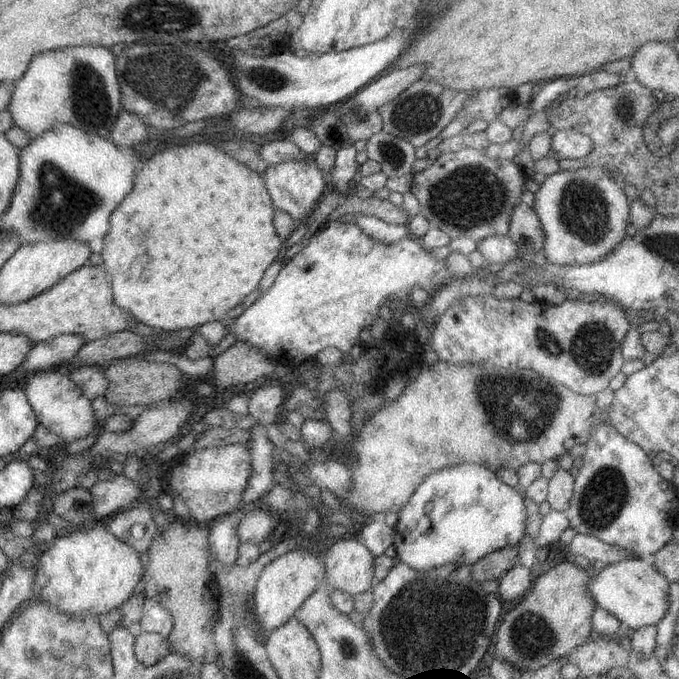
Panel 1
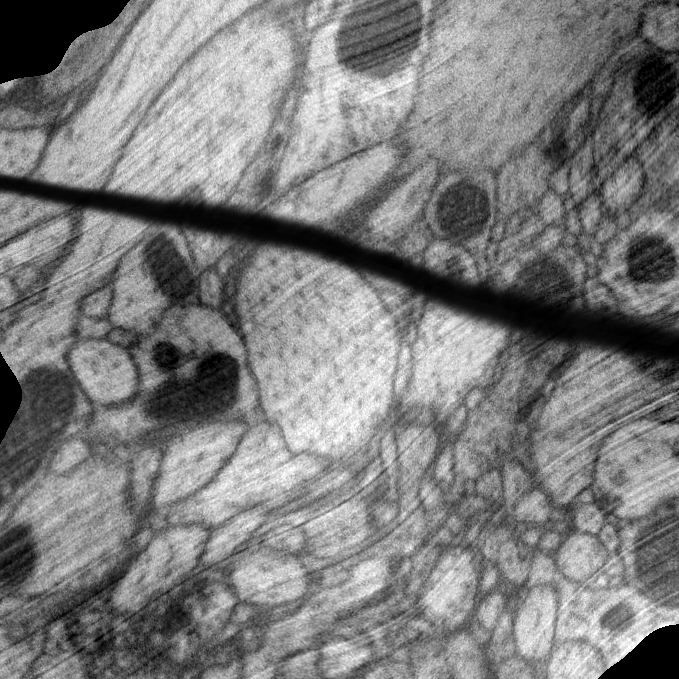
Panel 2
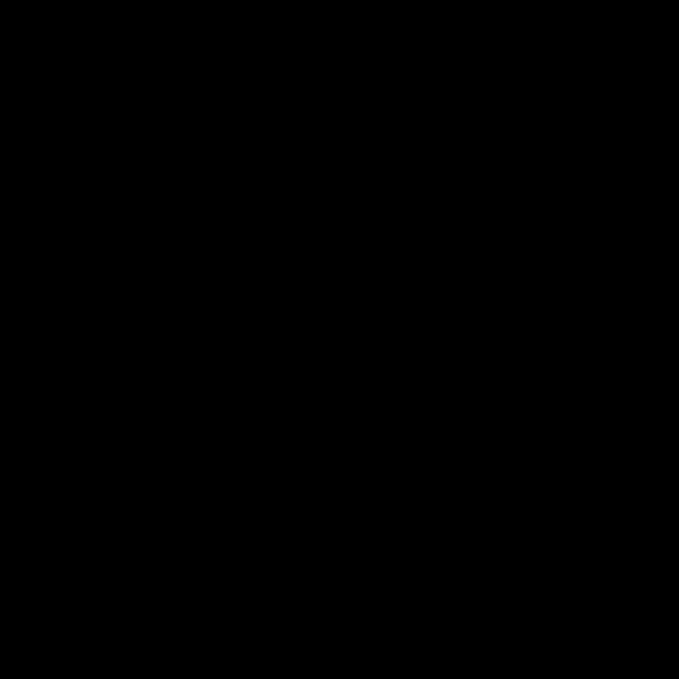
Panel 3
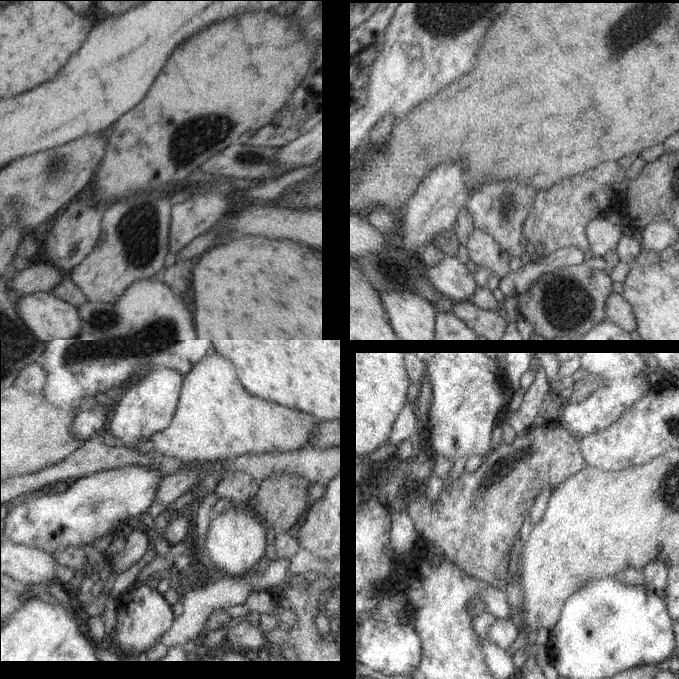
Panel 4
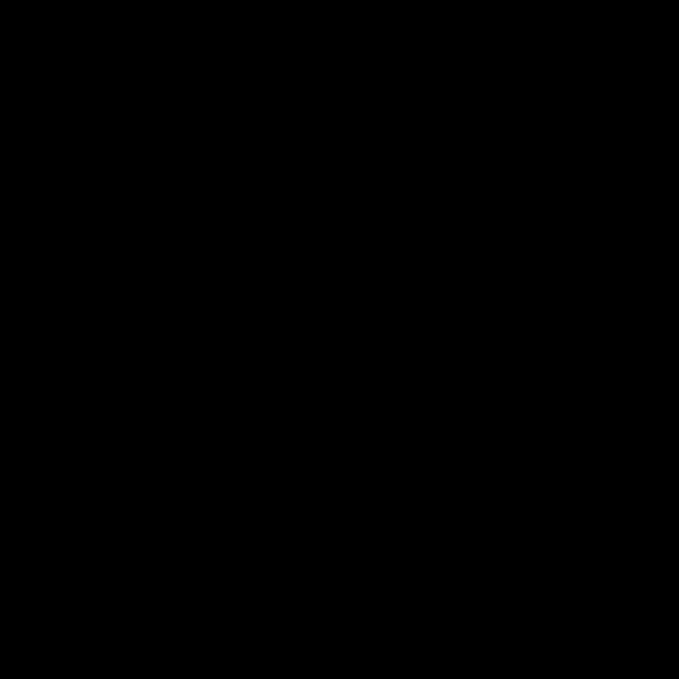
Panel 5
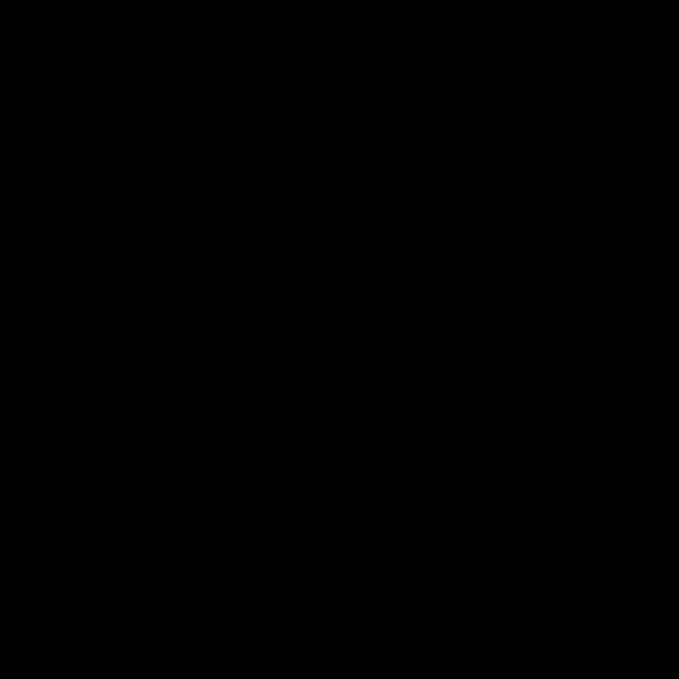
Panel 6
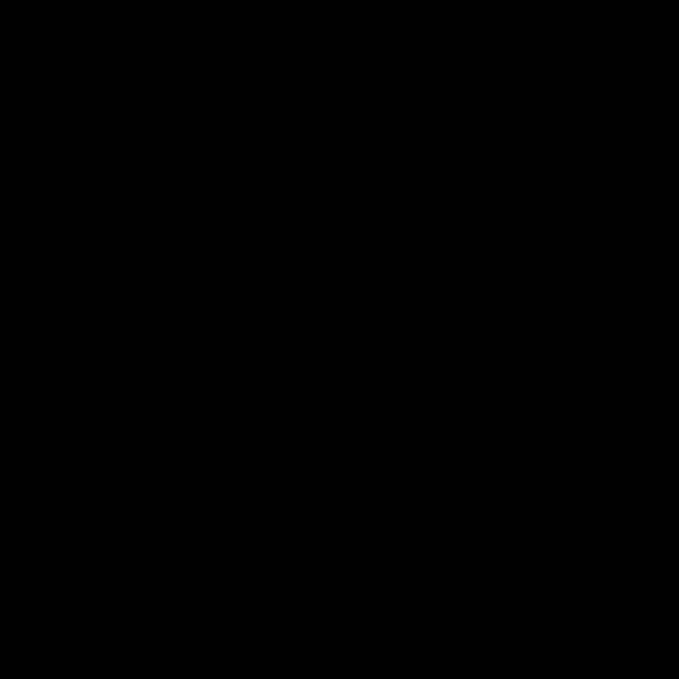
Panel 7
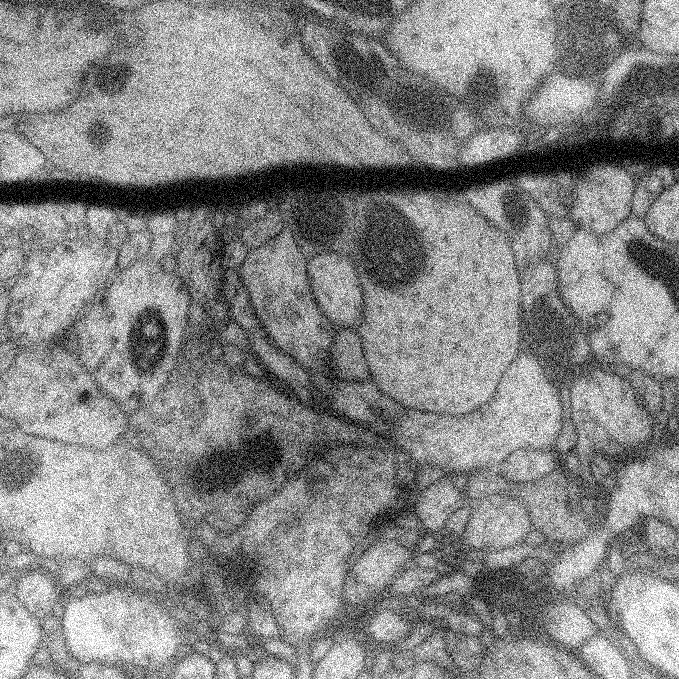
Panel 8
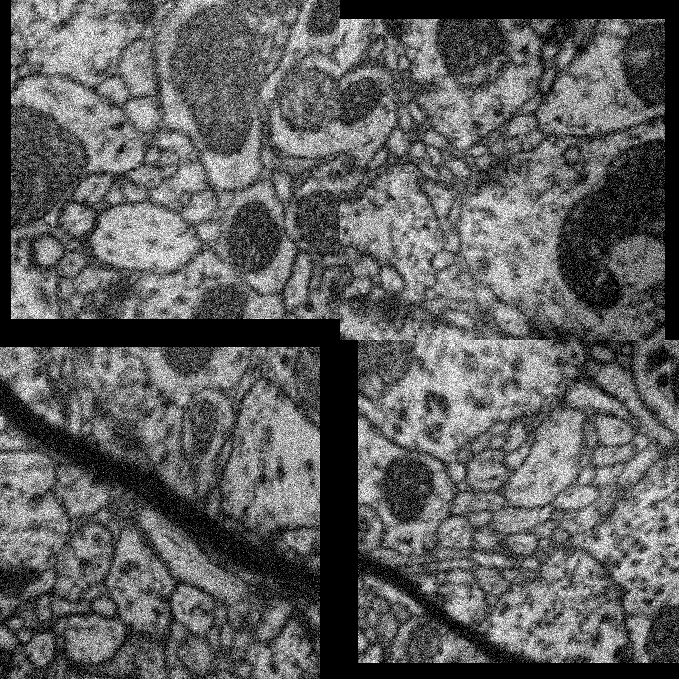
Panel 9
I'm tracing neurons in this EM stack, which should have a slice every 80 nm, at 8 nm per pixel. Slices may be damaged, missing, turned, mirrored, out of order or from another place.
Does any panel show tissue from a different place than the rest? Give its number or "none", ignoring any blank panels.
9

